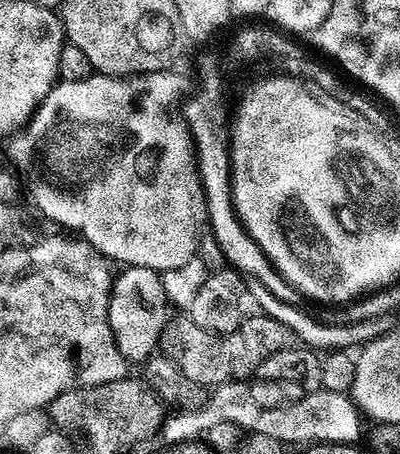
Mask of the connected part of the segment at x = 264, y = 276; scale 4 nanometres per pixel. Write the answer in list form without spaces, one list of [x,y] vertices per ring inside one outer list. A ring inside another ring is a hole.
[[[196,120],[196,132],[192,135],[192,142],[194,156],[198,161],[200,183],[204,185],[206,224],[211,234],[218,240],[227,263],[232,268],[234,266],[238,271],[245,272],[244,276],[247,279],[257,279],[258,282],[262,282],[262,286],[282,302],[296,308],[301,307],[300,291],[290,282],[286,282],[286,278],[282,278],[280,271],[273,266],[270,258],[258,246],[256,239],[244,229],[244,223],[236,214],[236,206],[232,203],[232,158],[230,156],[224,160],[224,152],[220,152],[220,148],[226,147],[220,144],[220,136],[216,136],[216,132],[208,132],[208,128],[204,128],[204,124]]]

